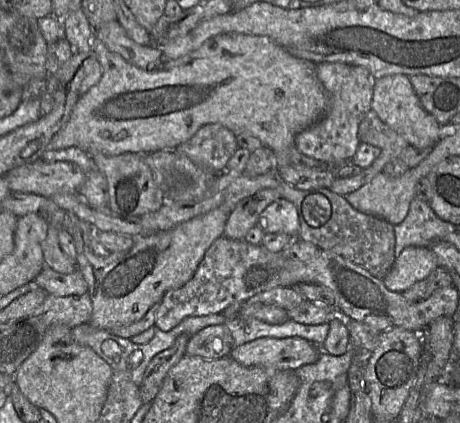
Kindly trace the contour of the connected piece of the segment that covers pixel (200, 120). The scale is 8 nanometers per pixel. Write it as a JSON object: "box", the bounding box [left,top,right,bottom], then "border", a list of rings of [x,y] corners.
{"box":[48,33,329,167],"border":[[[237,33],[220,34],[207,40],[197,50],[181,58],[170,60],[161,68],[154,70],[145,70],[129,63],[121,55],[110,51],[96,34],[93,37],[93,52],[103,67],[103,75],[99,83],[78,100],[69,121],[53,136],[48,149],[59,150],[74,146],[84,151],[99,151],[110,156],[123,153],[149,154],[159,150],[177,149],[178,146],[191,139],[202,126],[218,123],[234,132],[235,135],[247,132],[259,138],[265,146],[268,146],[275,152],[279,167],[283,167],[291,164],[290,151],[295,146],[296,136],[317,122],[329,105],[328,94],[317,76],[317,64],[294,56],[267,36]]]}

